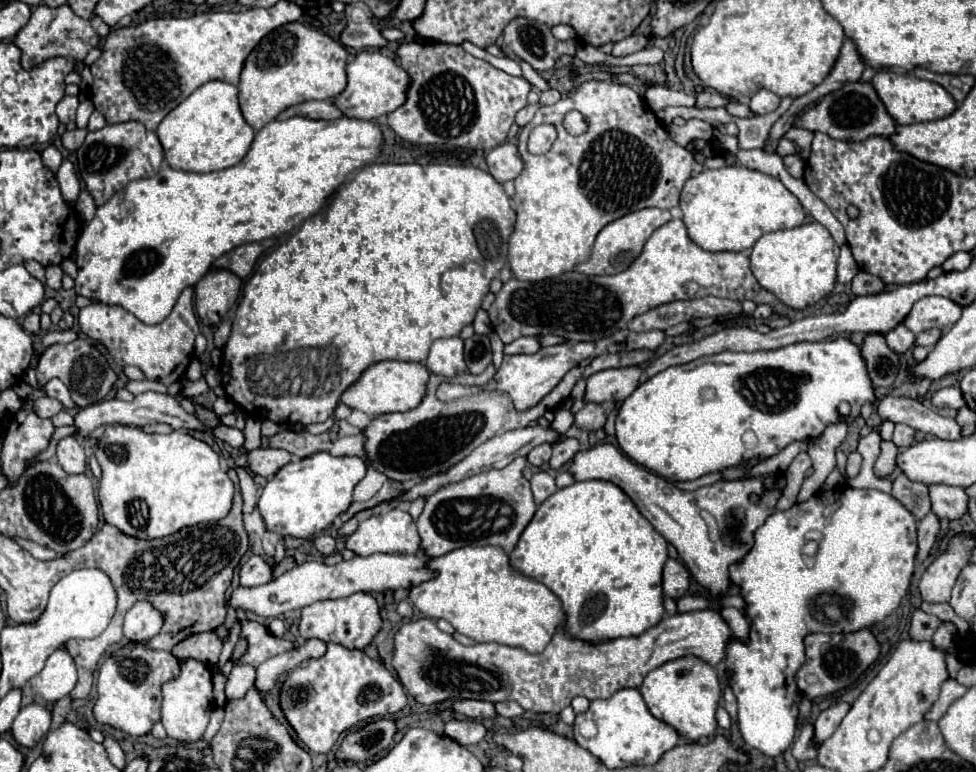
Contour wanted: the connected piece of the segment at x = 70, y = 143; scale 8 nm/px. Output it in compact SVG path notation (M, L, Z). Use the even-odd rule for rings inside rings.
M74 128L74 130L64 132L64 136L62 136L64 148L68 148L68 150L78 150L78 148L82 146L82 140L86 138L86 134L88 134L86 128Z

